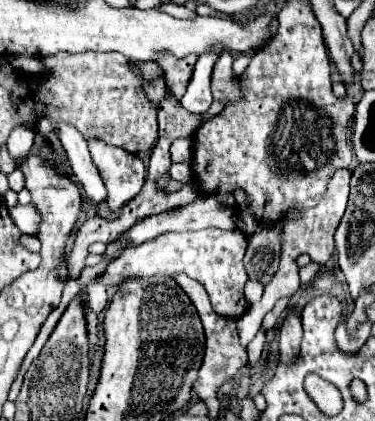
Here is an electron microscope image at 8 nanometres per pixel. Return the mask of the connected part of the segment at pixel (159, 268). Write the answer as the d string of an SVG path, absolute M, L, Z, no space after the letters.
M198 230L198 232L168 232L164 236L156 236L156 240L148 240L144 244L140 244L138 248L126 248L120 258L116 258L114 262L108 264L106 272L104 272L104 282L106 286L118 286L120 282L124 282L130 276L138 276L138 278L148 278L148 276L174 276L176 272L186 272L188 276L192 276L194 280L198 280L200 284L204 284L212 308L216 314L224 316L224 318L242 318L244 312L248 310L248 300L244 300L244 286L248 282L248 274L244 272L244 252L248 246L248 238L240 232L240 230L214 230L212 236L208 236L208 230Z

